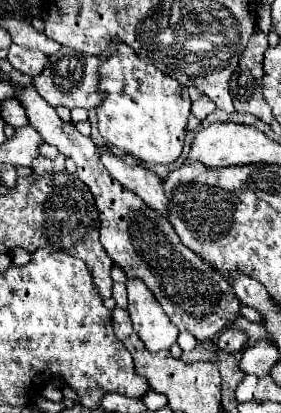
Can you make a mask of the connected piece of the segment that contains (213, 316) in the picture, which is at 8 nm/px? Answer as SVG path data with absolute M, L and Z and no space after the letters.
M22 87L16 99L20 99L26 107L28 121L40 133L40 137L50 145L56 145L62 155L74 159L78 167L78 179L90 187L96 199L100 217L100 243L112 261L124 269L126 277L142 279L160 301L170 321L180 331L192 333L202 343L218 337L218 333L226 327L232 327L232 323L240 317L240 303L230 291L230 285L218 273L214 273L206 261L182 245L174 227L166 223L166 219L158 219L158 215L154 215L154 211L150 211L142 199L124 189L118 181L110 179L108 171L100 163L94 141L80 135L72 123L64 123L54 107L50 107L38 95L38 91L34 91L34 87Z

